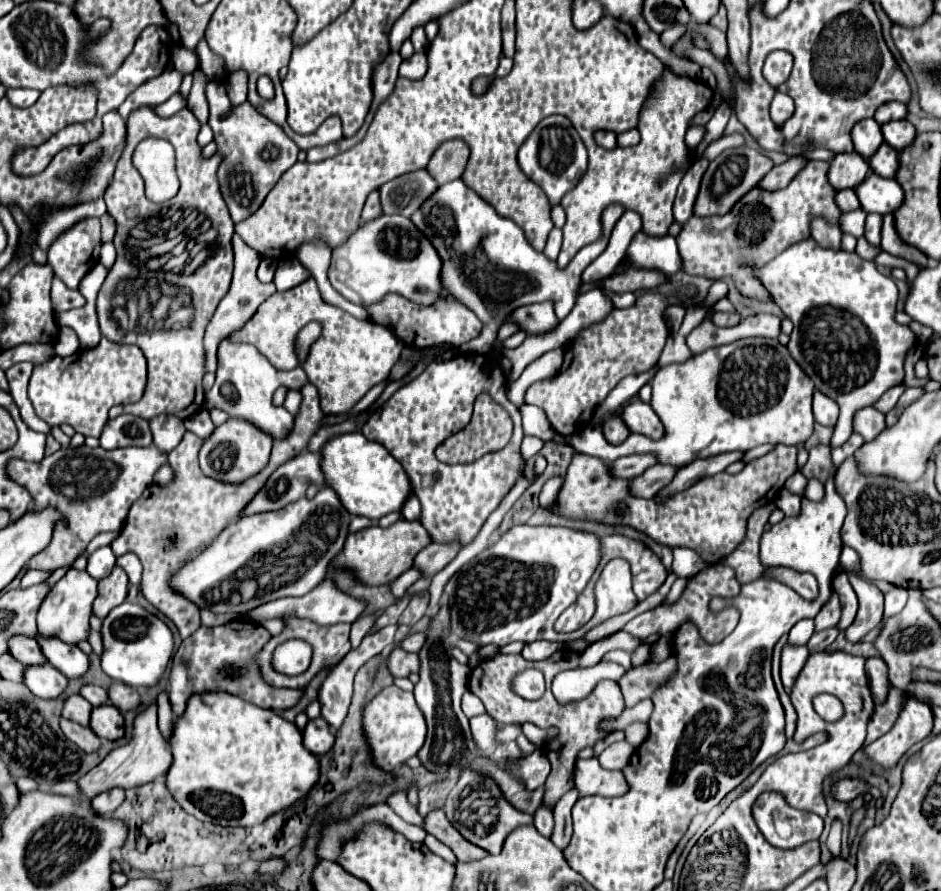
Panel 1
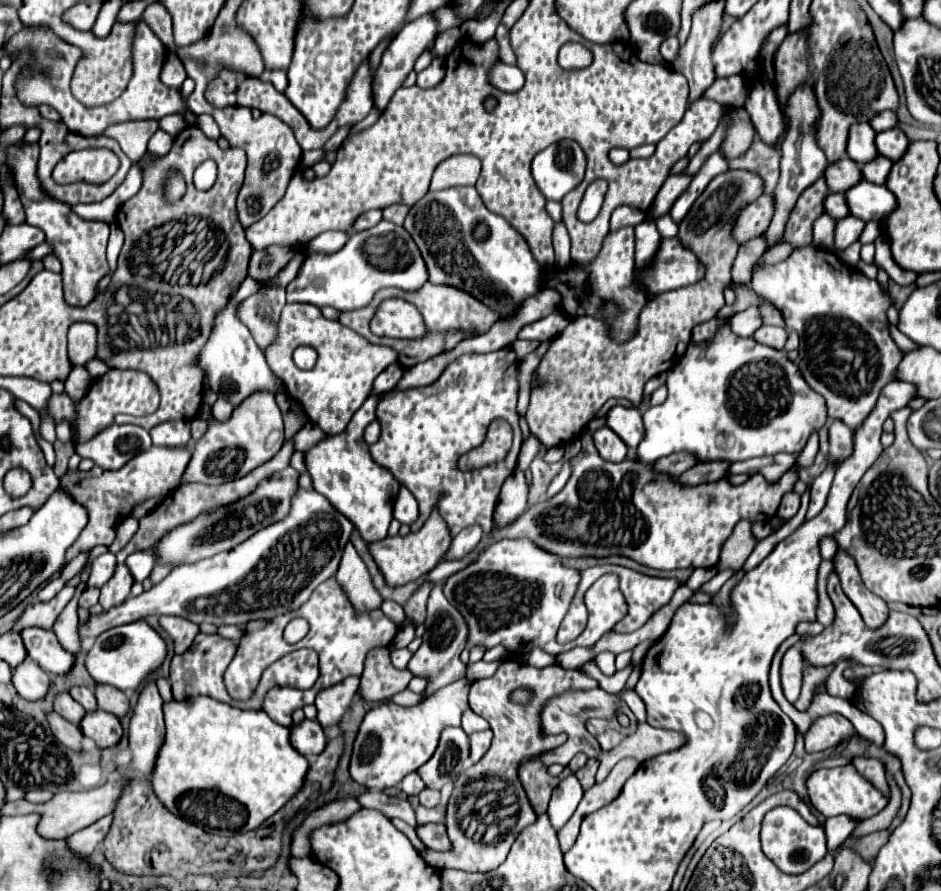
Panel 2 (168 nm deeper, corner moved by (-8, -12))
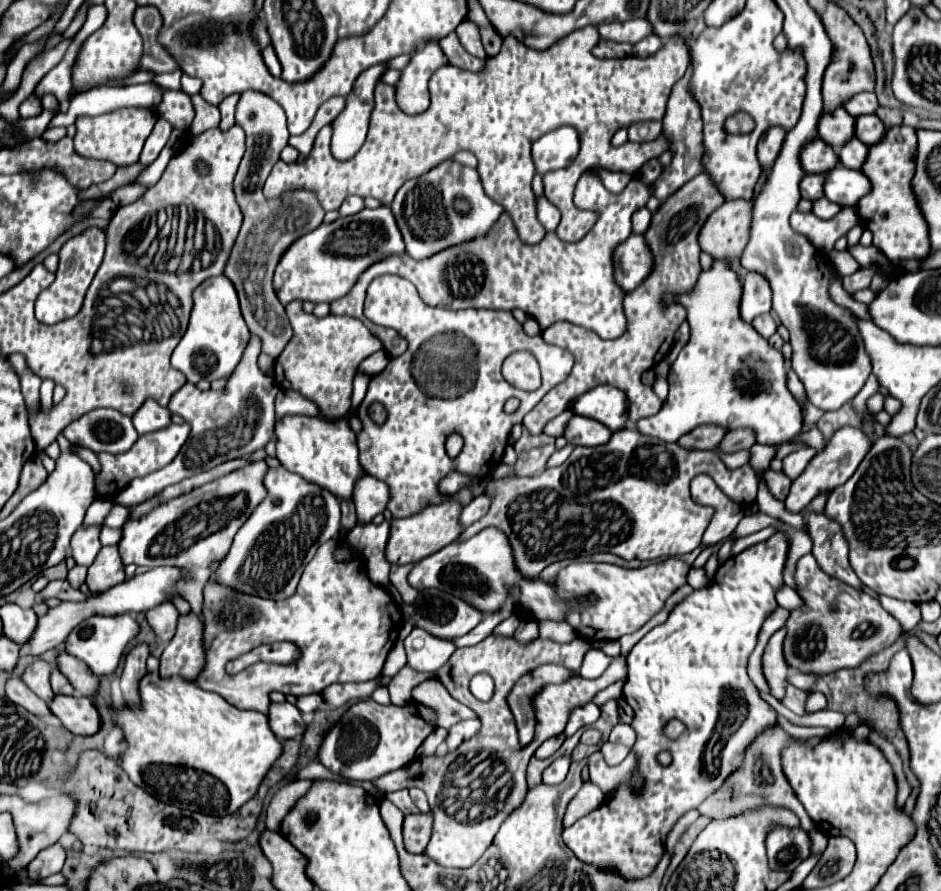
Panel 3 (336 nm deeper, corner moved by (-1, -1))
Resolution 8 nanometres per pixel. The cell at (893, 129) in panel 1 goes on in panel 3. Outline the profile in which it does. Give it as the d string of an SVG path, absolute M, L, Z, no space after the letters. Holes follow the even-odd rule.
M875 114L859 116L857 124L855 124L855 136L867 146L873 146L873 142L877 142L877 138L881 138L881 134L885 134L885 130L887 130L885 124Z

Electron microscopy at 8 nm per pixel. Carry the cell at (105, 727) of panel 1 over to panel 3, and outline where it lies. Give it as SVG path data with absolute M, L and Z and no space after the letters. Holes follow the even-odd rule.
M55 696L51 712L65 724L67 730L79 736L93 736L101 728L101 716L97 706L89 698Z

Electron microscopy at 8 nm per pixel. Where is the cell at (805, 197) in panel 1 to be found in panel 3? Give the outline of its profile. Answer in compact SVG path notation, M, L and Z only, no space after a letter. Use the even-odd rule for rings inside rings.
M631 234L623 244L619 244L613 260L615 280L627 292L641 286L641 282L649 278L649 270L653 270L653 254L649 254L643 234Z

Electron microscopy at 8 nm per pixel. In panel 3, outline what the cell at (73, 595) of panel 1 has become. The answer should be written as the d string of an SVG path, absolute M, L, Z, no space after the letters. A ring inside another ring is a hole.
M75 566L73 570L69 570L69 578L67 580L69 580L71 586L79 588L85 582L85 576L87 576L87 568L85 566Z

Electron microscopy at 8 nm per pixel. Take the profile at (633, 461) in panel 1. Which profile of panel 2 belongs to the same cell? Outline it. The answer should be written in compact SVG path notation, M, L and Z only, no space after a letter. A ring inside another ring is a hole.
M672 453L668 457L662 457L658 459L654 465L656 469L664 471L664 473L670 473L670 475L682 475L684 471L688 471L690 467L694 467L698 463L698 457L694 453Z

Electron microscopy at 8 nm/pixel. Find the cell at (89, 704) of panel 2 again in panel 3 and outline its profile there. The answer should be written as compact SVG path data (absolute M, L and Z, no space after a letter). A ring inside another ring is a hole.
M53 668L53 672L51 672L51 686L53 686L55 694L67 694L67 696L71 696L75 692L73 686L69 686L69 680L57 668Z

